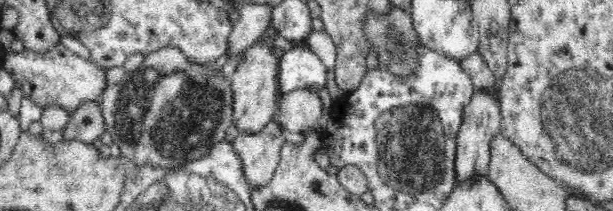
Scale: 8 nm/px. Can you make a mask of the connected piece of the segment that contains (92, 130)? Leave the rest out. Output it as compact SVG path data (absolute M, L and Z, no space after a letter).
M83 102L64 126L62 140L91 144L106 130L100 102Z

